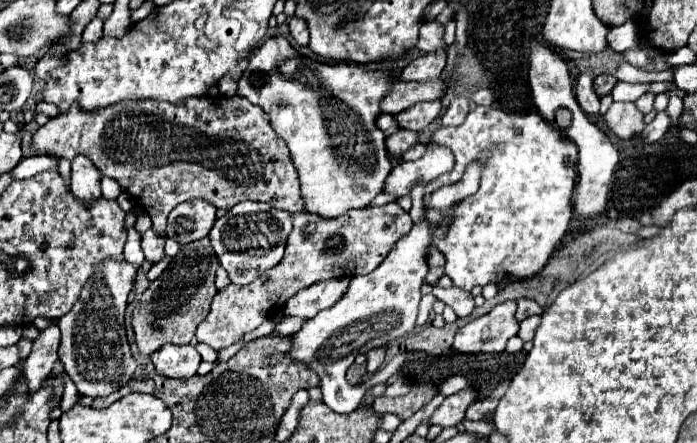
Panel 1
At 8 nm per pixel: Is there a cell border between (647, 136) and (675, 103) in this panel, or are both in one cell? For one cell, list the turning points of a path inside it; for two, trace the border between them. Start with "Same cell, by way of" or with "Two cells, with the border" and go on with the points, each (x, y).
Two cells, with the border (665, 111), (673, 124)

